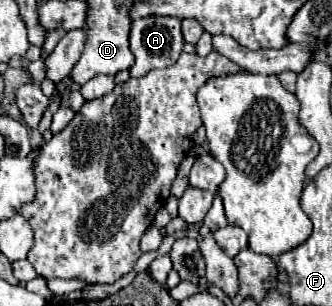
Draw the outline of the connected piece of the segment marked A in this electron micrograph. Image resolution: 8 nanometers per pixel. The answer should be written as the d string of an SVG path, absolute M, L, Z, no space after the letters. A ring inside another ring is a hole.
M147 16L131 24L129 46L135 56L129 74L141 78L155 68L167 68L177 62L183 50L181 20L169 16Z

